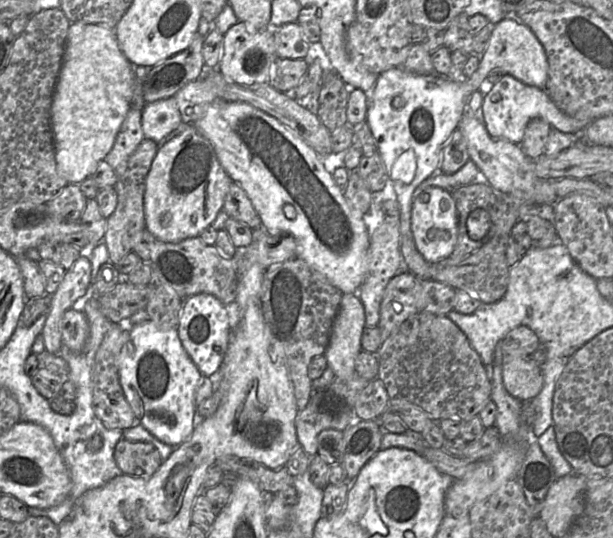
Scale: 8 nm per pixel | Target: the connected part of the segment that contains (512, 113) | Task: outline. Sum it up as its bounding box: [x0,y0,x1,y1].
[481,74,588,146]

